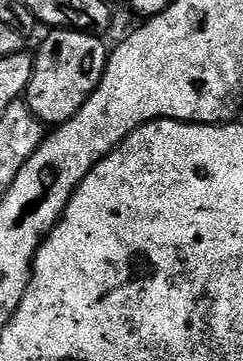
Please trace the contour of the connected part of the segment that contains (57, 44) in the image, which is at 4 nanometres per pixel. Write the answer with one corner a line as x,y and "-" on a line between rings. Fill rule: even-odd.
53,29
48,34
41,48
35,51
31,81
23,99
42,124
60,125
76,117
91,93
95,93
105,72
109,51
104,38
83,31

